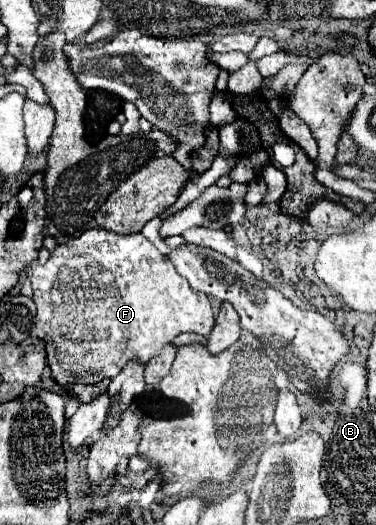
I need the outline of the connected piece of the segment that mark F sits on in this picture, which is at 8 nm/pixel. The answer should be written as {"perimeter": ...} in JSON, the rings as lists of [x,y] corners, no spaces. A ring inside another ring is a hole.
{"perimeter":[[[91,228],[81,238],[55,248],[57,258],[63,262],[63,274],[51,276],[51,258],[45,266],[35,266],[31,286],[35,290],[33,302],[37,304],[35,336],[45,342],[47,364],[51,376],[59,386],[73,384],[97,384],[103,378],[113,378],[125,368],[129,360],[137,360],[143,366],[157,356],[165,344],[169,344],[181,332],[195,332],[209,336],[215,326],[215,314],[205,294],[195,294],[187,280],[177,274],[165,254],[161,254],[143,234],[117,234],[105,228]],[[51,284],[57,290],[71,290],[71,294],[51,294]]]}

